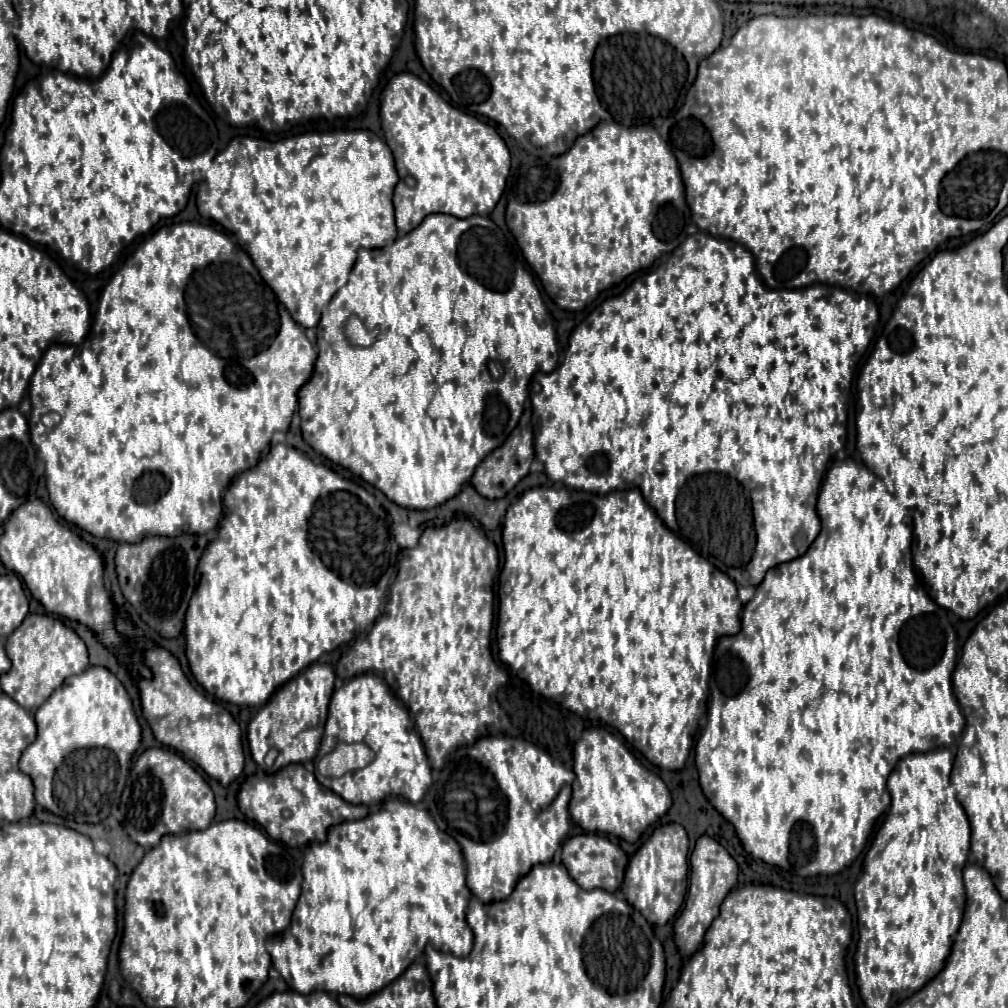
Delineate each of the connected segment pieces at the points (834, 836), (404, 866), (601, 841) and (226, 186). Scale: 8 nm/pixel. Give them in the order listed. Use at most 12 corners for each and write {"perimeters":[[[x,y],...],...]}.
{"perimeters":[[[836,461],[712,657],[700,787],[834,875],[950,747],[912,517]],[[386,797],[302,859],[268,939],[298,993],[364,999],[466,957],[462,849]],[[598,833],[562,843],[582,889],[618,891],[628,855]],[[366,129],[234,137],[196,207],[296,323],[396,241]]]}

